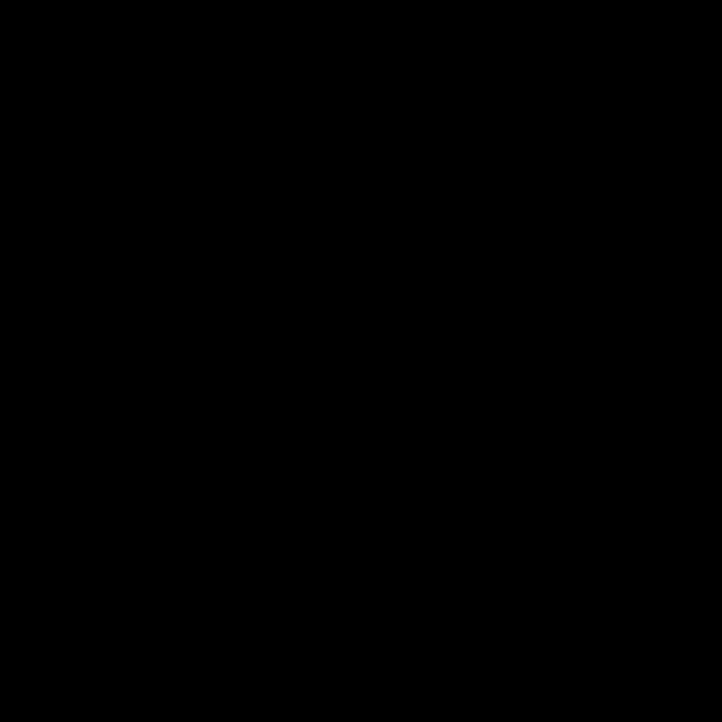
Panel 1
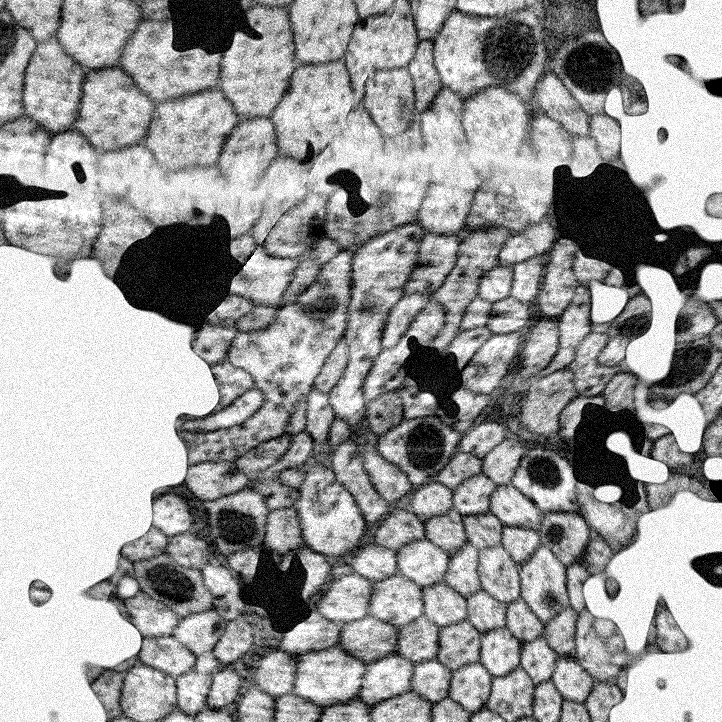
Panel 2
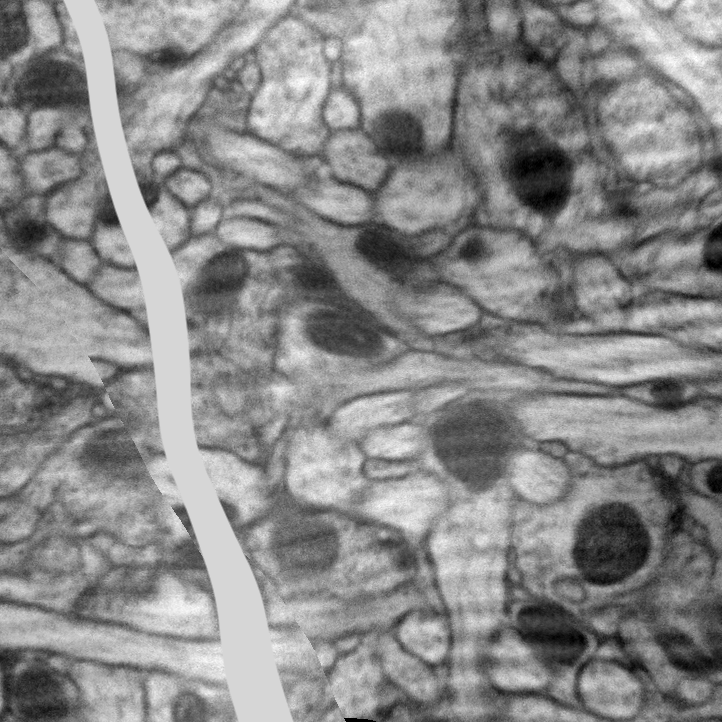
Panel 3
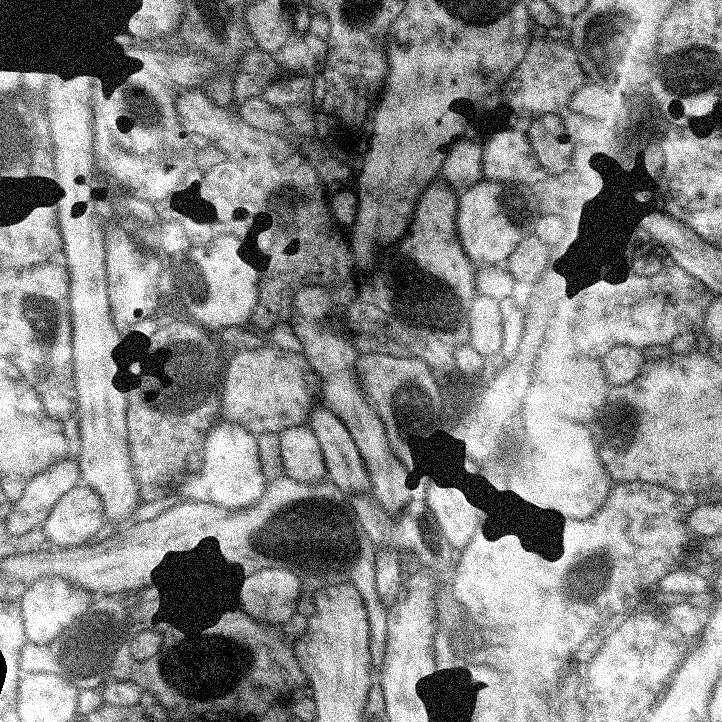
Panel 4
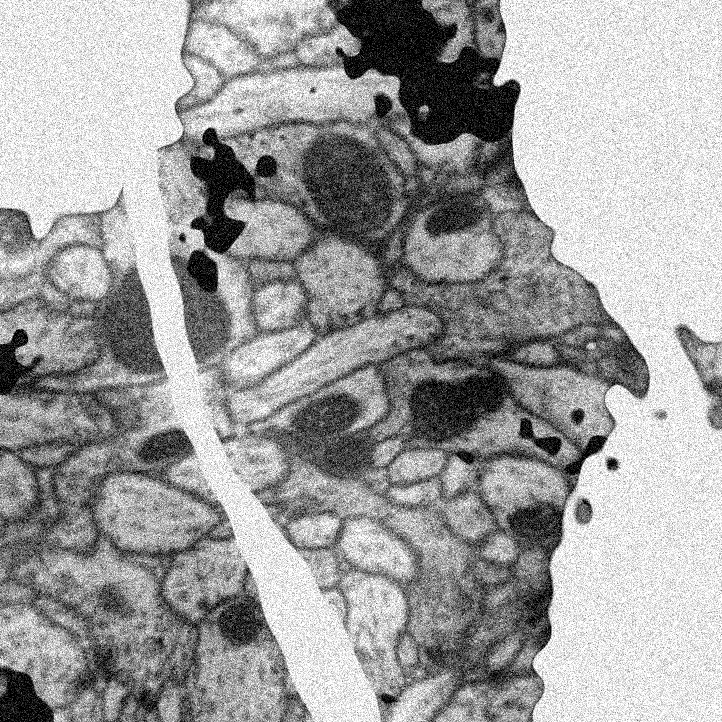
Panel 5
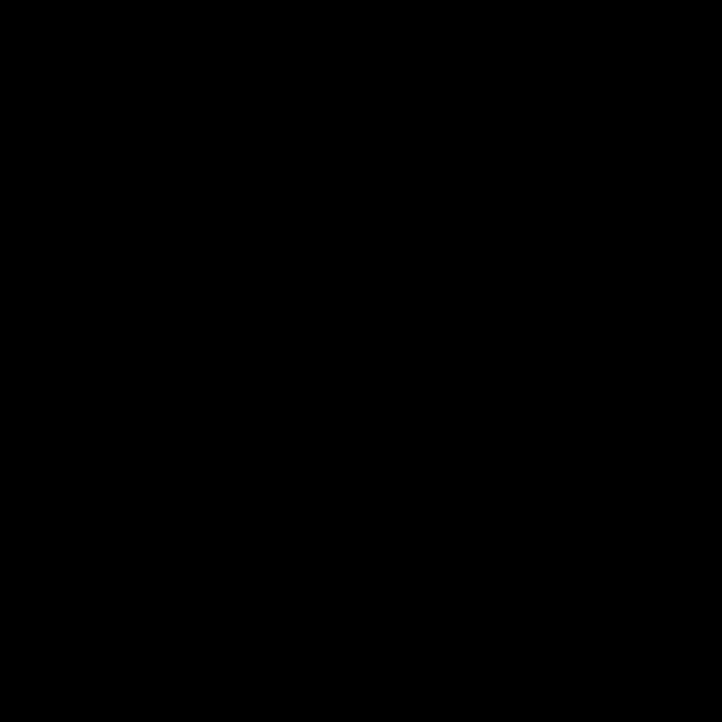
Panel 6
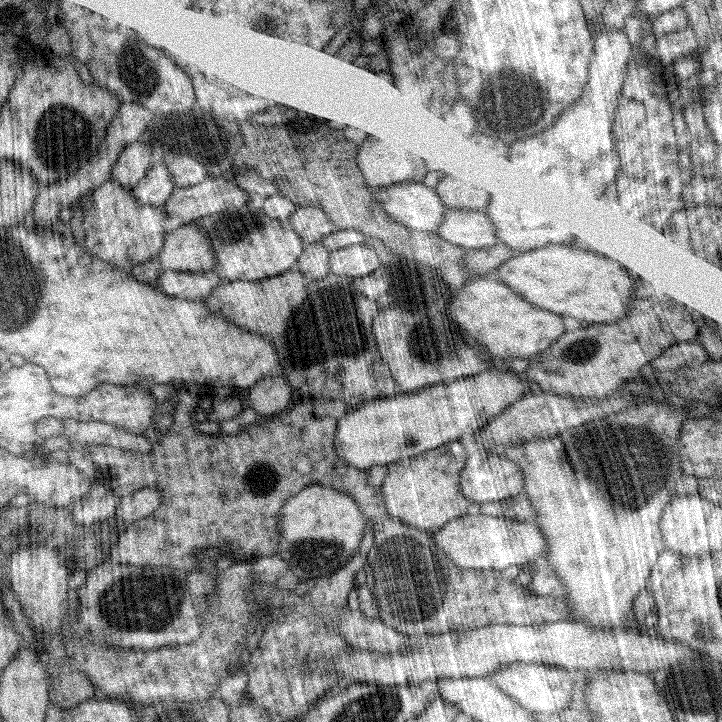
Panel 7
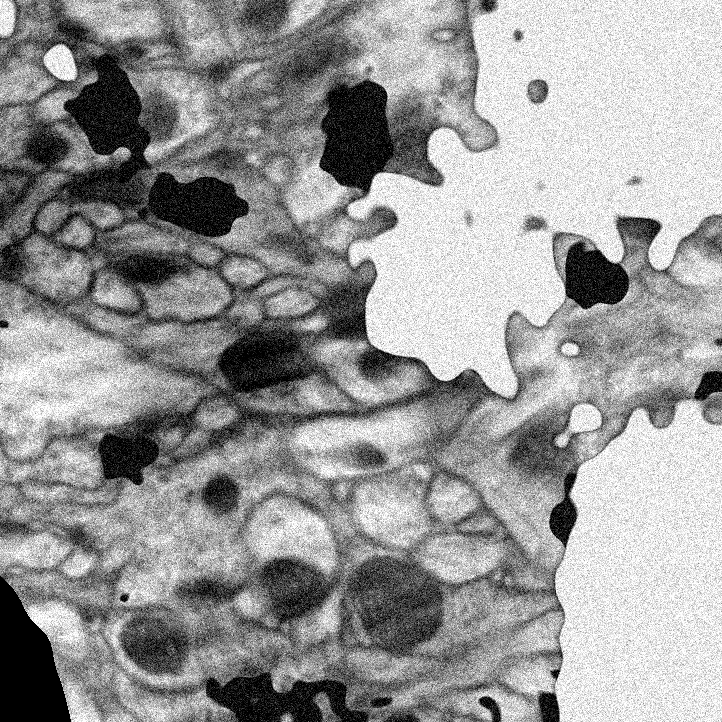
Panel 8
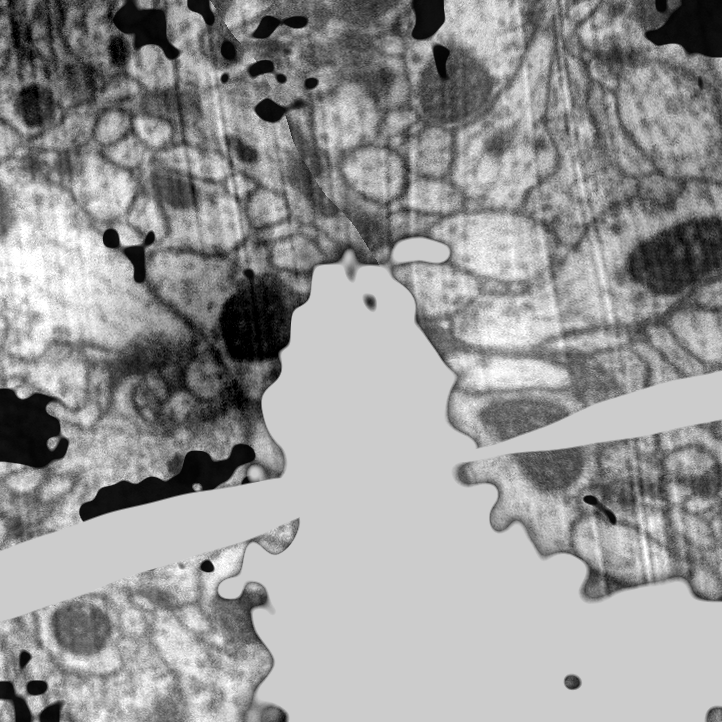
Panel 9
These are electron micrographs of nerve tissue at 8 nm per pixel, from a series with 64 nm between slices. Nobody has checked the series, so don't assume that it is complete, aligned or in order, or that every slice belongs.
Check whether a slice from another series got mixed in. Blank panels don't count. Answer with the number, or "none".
2

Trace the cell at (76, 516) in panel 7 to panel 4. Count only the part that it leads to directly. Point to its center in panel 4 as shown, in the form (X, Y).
(257, 69)

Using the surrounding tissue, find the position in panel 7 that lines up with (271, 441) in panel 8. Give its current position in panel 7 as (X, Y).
(316, 435)

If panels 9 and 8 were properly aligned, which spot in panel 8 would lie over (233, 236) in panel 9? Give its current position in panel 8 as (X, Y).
(216, 301)

